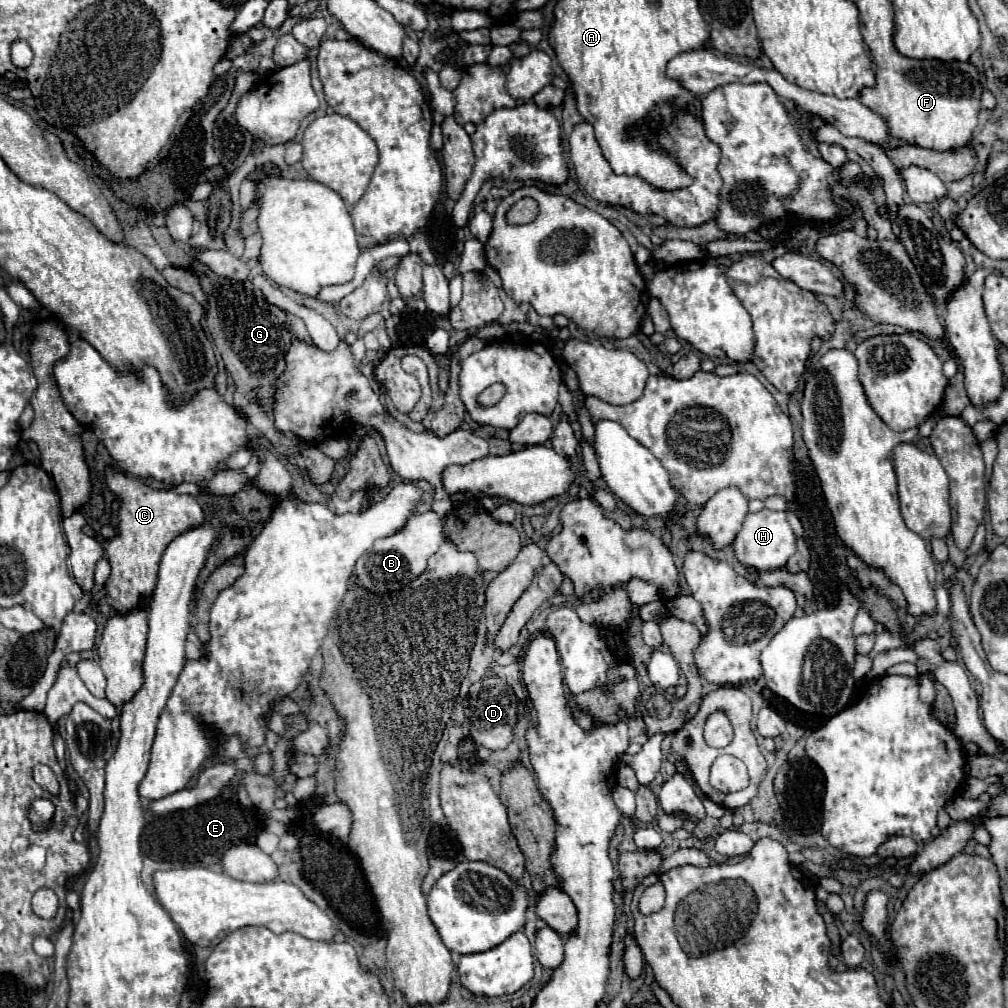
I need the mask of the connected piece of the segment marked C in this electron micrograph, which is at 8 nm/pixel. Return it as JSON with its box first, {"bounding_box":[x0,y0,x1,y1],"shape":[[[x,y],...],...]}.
{"bounding_box":[105,468,205,614],"shape":[[[107,468],[105,482],[109,490],[121,500],[117,536],[107,540],[105,544],[105,556],[111,564],[111,574],[105,582],[105,594],[109,606],[125,614],[137,608],[143,598],[149,598],[153,594],[159,560],[167,544],[191,526],[203,524],[205,514],[193,496],[151,488],[145,482],[133,476],[125,476],[125,472],[115,468]]]}

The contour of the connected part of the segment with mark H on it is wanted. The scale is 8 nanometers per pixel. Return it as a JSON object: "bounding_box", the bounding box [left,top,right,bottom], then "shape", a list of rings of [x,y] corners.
{"bounding_box":[733,508,797,570],"shape":[[[763,508],[757,514],[747,514],[743,528],[735,536],[733,542],[735,556],[737,560],[755,570],[777,570],[787,564],[787,560],[797,552],[797,536],[793,534],[789,522],[787,522],[787,512],[773,512]]]}

